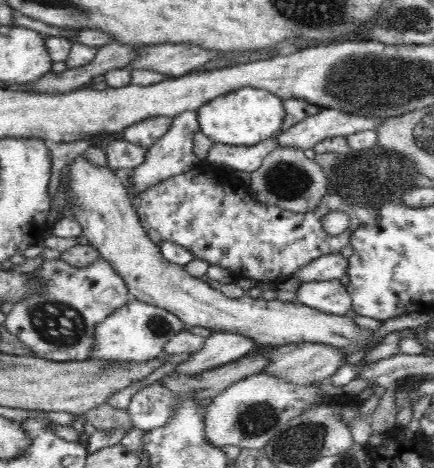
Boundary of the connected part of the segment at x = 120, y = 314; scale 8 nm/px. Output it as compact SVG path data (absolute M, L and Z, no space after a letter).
M132 298L95 327L90 359L108 362L108 364L115 364L115 362L143 364L151 358L161 356L165 344L178 332L183 331L184 325L182 320L172 312Z

